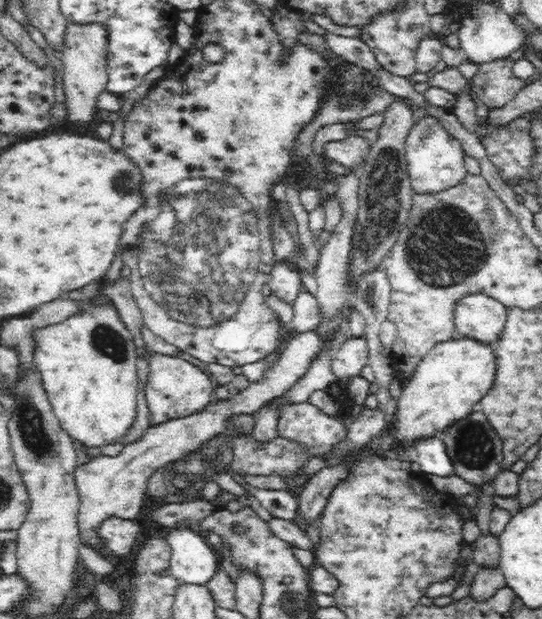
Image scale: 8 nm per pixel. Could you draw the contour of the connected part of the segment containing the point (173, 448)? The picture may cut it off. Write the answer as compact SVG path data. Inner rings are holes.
M346 305L341 310L339 326L329 333L322 333L316 328L291 334L280 348L280 356L272 368L264 371L259 382L250 383L238 394L227 400L220 399L218 402L212 400L200 412L151 425L137 441L125 445L118 455L102 455L77 466L73 475L79 496L77 525L82 544L91 547L100 555L108 554L108 547L100 537L100 526L105 520L112 517L139 520L143 499L148 493L146 482L159 467L180 460L186 454L195 452L204 442L225 433L228 430L228 422L234 416L254 414L272 400L286 394L310 370L320 352L329 350L332 354L338 353L342 344L352 337L348 333L347 326L348 318L350 314L354 314L354 310L354 305Z

